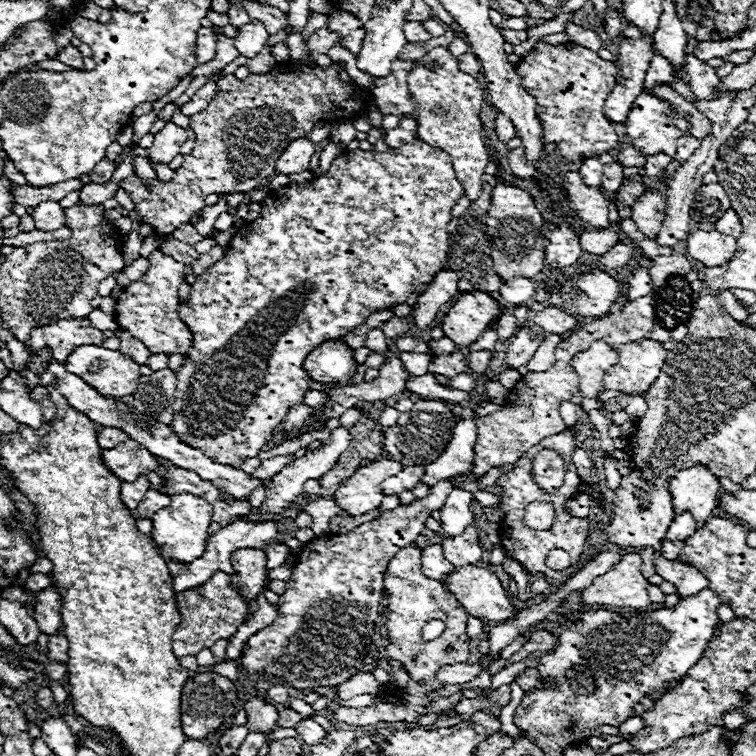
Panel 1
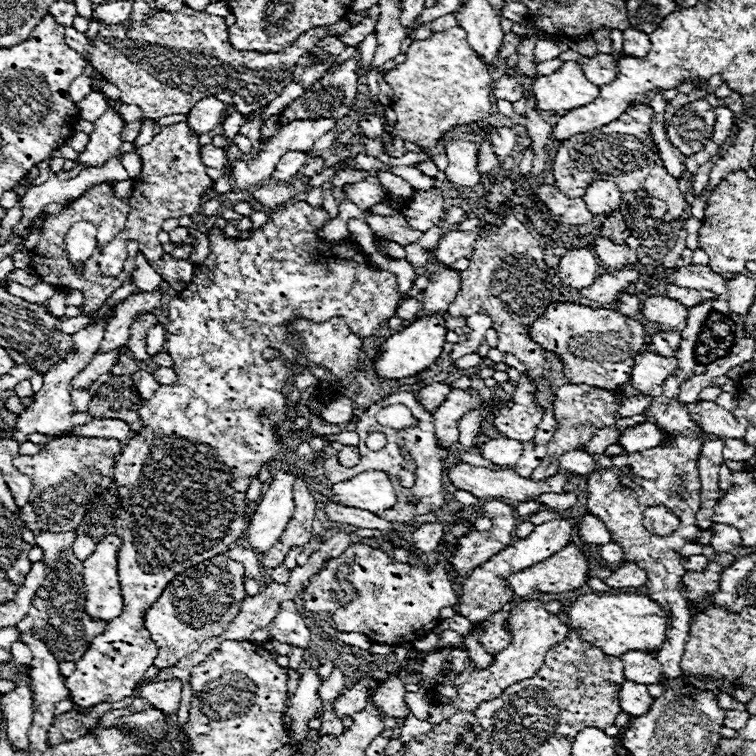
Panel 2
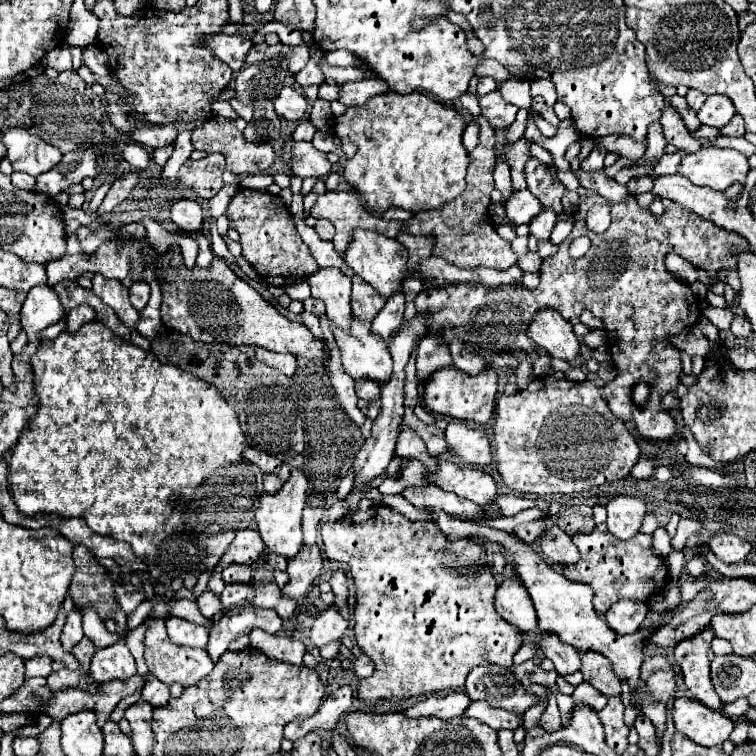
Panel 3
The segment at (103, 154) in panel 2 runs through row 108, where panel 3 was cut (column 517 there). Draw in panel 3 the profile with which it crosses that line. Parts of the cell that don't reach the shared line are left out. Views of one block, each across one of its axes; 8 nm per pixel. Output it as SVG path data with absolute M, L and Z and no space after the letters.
M498 90L482 96L480 108L494 128L508 128L516 120L516 112L518 112L518 106L508 104Z

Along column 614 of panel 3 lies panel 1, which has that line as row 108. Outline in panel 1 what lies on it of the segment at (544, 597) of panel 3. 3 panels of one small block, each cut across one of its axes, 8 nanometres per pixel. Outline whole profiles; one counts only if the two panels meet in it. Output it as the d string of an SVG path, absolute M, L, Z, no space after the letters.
M642 92L636 98L634 106L632 106L632 112L628 114L628 120L626 120L626 136L646 156L648 154L658 154L658 152L664 152L668 156L674 156L676 154L676 140L680 136L688 136L690 134L690 126L692 124L688 120L684 120L684 116L678 116L678 112L672 110L672 104L660 100L658 96L652 96L652 94Z

